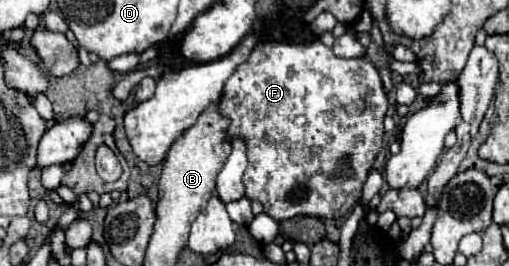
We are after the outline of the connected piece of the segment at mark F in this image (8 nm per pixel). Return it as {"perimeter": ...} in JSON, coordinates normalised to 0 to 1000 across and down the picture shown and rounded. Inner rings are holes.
{"perimeter":[[[631,150],[607,158],[607,165],[552,165],[552,158],[513,158],[501,173],[501,188],[493,195],[489,226],[477,233],[473,248],[466,248],[466,263],[458,271],[458,286],[446,301],[442,338],[438,338],[438,376],[434,376],[434,429],[446,436],[454,451],[446,519],[481,519],[485,526],[485,594],[489,594],[489,624],[477,654],[477,692],[481,692],[481,737],[501,759],[509,752],[521,774],[521,805],[528,805],[540,827],[564,827],[587,805],[603,805],[603,812],[623,812],[623,820],[670,820],[682,812],[694,774],[705,759],[709,744],[709,714],[713,692],[721,677],[721,654],[749,564],[752,541],[752,444],[760,429],[764,406],[764,376],[760,376],[760,346],[752,331],[752,316],[745,308],[745,278],[741,256],[721,226],[721,218],[690,218],[690,226],[674,226],[662,218],[654,203],[650,180],[642,180]]]}

